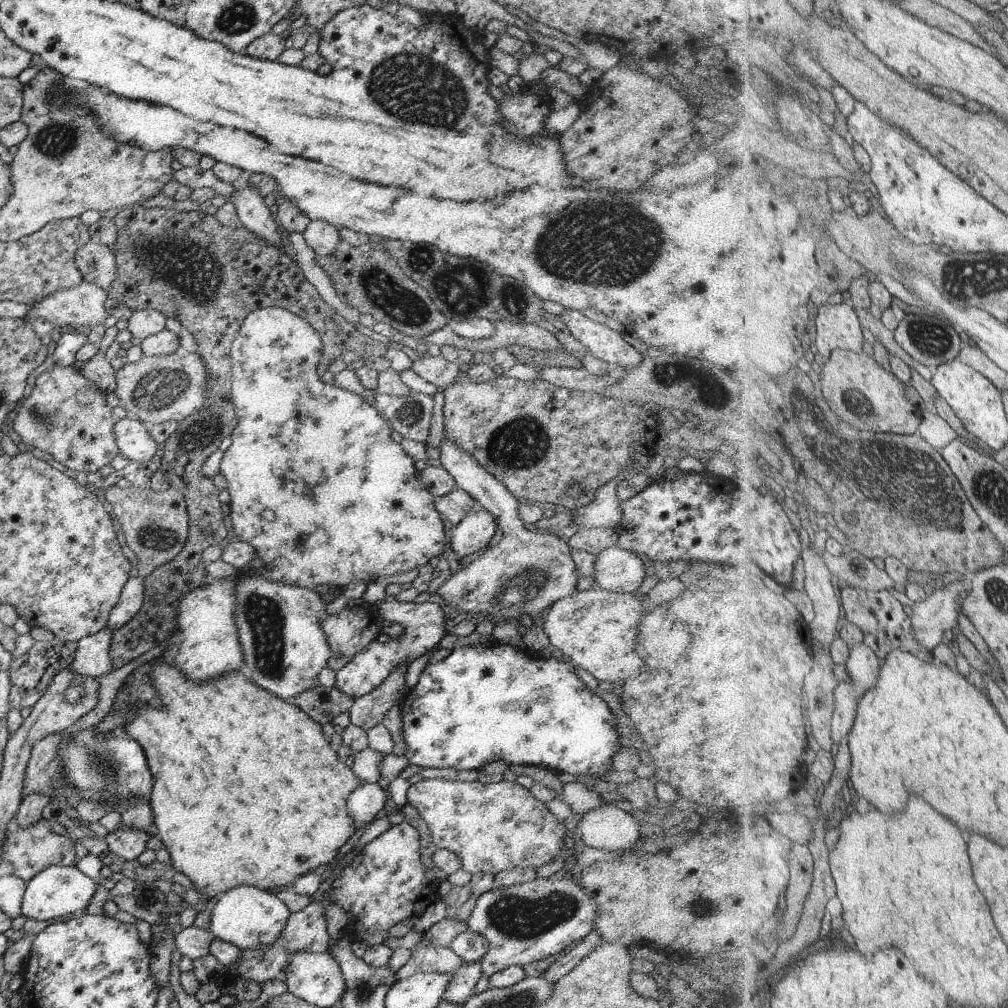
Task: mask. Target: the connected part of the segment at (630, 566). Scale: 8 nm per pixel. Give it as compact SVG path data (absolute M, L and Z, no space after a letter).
M618 546L599 552L594 556L594 576L597 588L609 592L631 593L637 590L645 577L645 567L633 551Z

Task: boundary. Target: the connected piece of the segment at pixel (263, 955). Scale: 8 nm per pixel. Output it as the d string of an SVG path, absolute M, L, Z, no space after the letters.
M312 896L310 898L311 901L305 908L301 908L296 913L289 913L276 939L273 939L269 944L263 945L262 947L240 950L234 972L229 972L228 974L254 982L259 986L272 980L284 982L286 968L290 962L290 956L293 953L299 951L304 953L322 953L329 951L328 944L330 940L325 929L326 924L323 918L323 908L314 902Z

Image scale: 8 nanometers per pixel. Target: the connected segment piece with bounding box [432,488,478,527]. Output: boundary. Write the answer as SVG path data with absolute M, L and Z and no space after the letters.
M454 488L447 494L433 497L436 511L454 527L465 515L477 510L478 506L472 496L463 489Z

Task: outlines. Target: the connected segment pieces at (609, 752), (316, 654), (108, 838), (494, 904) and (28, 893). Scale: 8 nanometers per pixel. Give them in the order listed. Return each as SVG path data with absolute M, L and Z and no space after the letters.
M494 640L485 646L467 645L452 648L445 659L424 666L417 683L402 698L399 708L402 735L407 743L405 757L408 760L408 764L415 764L415 766L420 766L421 768L453 768L453 770L477 771L484 764L501 760L506 765L542 766L563 780L571 779L576 781L579 776L591 776L595 780L594 789L602 787L602 783L599 781L600 777L612 768L612 755L615 755L620 748L623 748L619 746L619 740L617 740L619 732L615 728L615 714L609 712L607 704L599 696L593 696L593 692L577 677L573 665L567 664L563 658L556 660L550 655L544 658L537 652L530 651L531 655L523 650L516 650L512 646L501 644Z
M253 570L232 591L234 619L244 656L239 672L284 701L317 685L317 673L326 666L330 655L326 636L320 627L326 613L319 594L303 587L267 581Z
M121 825L113 831L106 831L104 841L111 852L111 858L120 858L123 862L137 858L145 849L145 843L151 836L145 830Z
M535 877L527 882L489 889L481 893L466 920L467 928L487 941L487 952L480 958L481 975L488 978L508 966L522 967L529 962L558 956L571 942L594 928L598 908L593 897L571 878Z
M53 865L38 872L25 882L24 893L20 902L20 915L25 919L53 920L67 914L80 914L89 904L96 889L96 882L82 873L76 865L64 867Z

